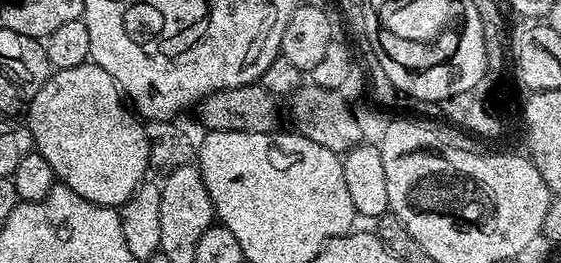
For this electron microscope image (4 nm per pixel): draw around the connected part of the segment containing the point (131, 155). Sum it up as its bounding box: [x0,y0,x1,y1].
[28,62,151,208]

